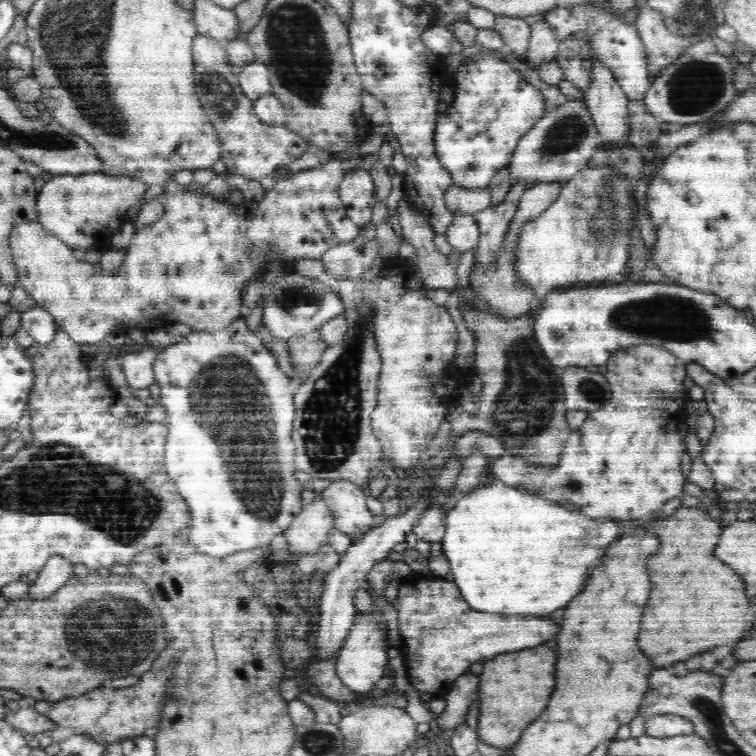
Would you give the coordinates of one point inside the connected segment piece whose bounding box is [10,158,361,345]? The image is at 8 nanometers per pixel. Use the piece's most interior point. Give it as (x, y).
(192, 266)

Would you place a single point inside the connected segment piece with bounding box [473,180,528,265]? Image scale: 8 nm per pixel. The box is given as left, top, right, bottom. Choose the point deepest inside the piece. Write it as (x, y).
(493, 221)

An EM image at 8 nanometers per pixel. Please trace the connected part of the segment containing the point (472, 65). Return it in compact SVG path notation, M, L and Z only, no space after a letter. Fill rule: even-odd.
M502 51L478 53L460 64L453 74L455 101L449 106L446 114L437 118L436 153L444 167L452 173L453 184L464 190L482 190L487 188L490 180L498 170L506 168L511 162L512 154L522 135L545 113L545 102L540 90L523 79L521 72L514 68L502 55Z

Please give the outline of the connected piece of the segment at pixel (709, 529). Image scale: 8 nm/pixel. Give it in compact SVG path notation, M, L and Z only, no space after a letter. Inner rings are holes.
M681 507L674 516L656 524L644 524L644 528L656 532L662 542L660 552L650 556L648 562L652 592L644 608L638 636L642 650L654 658L654 670L669 669L672 664L690 658L690 654L698 654L698 650L732 646L740 641L754 620L754 614L748 606L740 576L712 556L722 528L704 512Z

